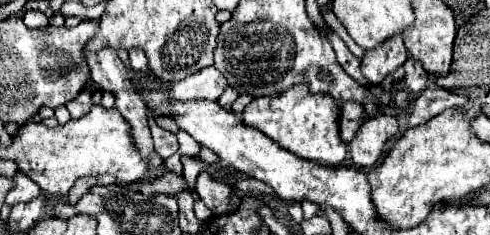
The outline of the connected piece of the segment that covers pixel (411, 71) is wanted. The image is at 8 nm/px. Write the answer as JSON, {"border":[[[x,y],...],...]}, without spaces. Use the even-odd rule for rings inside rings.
{"border":[[[409,57],[409,59],[405,61],[403,69],[405,69],[403,81],[405,81],[405,85],[407,85],[413,93],[419,93],[421,89],[425,89],[427,81],[429,81],[429,73],[423,69],[423,65],[421,65],[417,59],[411,59],[411,57]]]}

